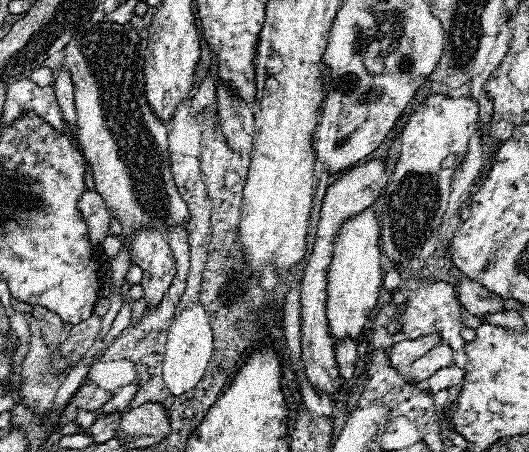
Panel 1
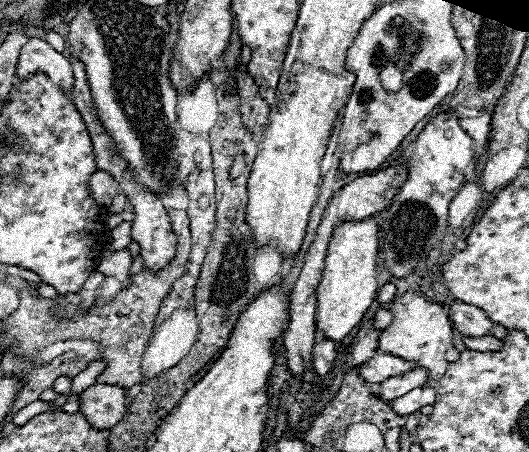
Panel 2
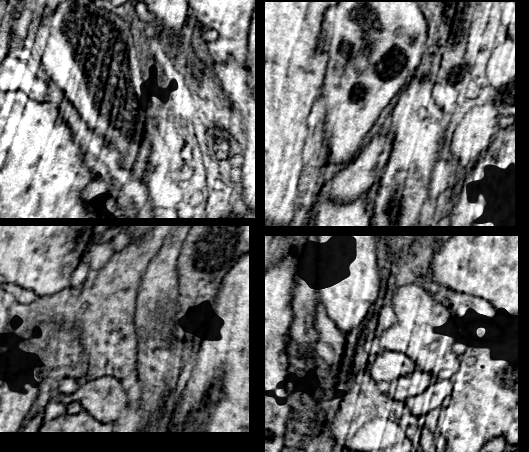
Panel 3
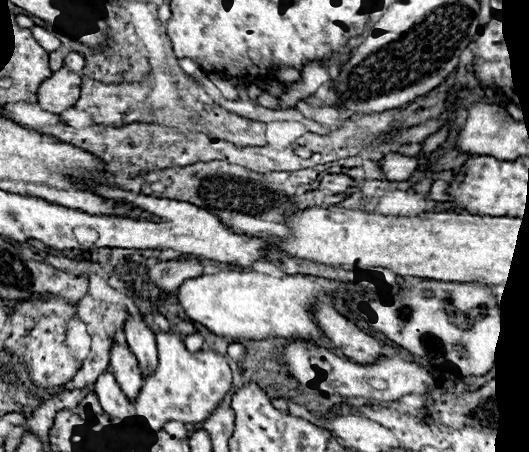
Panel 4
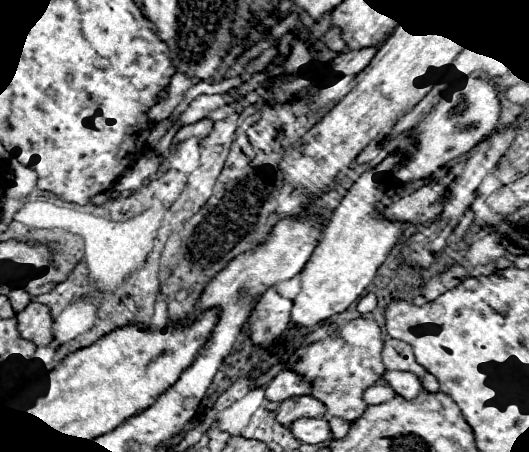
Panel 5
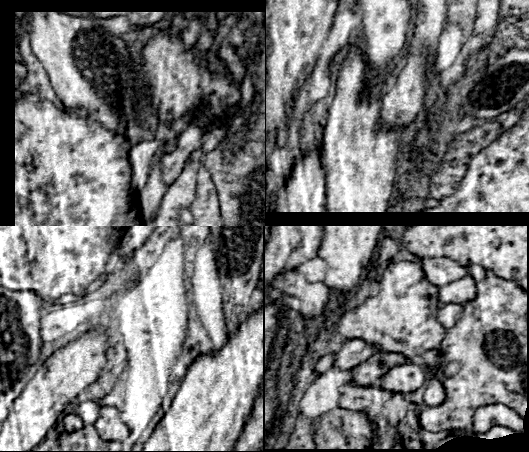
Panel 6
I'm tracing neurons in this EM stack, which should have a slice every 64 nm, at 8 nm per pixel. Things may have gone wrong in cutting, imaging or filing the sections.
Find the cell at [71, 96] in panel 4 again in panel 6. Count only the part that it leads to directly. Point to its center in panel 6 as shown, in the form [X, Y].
[109, 427]

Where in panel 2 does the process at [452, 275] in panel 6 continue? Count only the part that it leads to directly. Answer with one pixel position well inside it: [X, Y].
[471, 321]

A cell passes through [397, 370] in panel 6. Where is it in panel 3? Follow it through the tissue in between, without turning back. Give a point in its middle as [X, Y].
[419, 405]

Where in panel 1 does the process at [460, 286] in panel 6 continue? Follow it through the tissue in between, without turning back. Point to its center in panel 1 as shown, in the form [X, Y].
[510, 320]

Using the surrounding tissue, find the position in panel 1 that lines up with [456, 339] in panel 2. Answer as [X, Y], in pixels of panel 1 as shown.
[461, 313]

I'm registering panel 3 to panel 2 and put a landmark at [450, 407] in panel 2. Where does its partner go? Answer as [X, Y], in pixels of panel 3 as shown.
[470, 401]

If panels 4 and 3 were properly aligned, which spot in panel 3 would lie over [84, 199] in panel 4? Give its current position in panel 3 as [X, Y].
[217, 372]

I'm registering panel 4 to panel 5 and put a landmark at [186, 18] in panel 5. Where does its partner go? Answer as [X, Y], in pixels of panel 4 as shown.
[397, 49]

